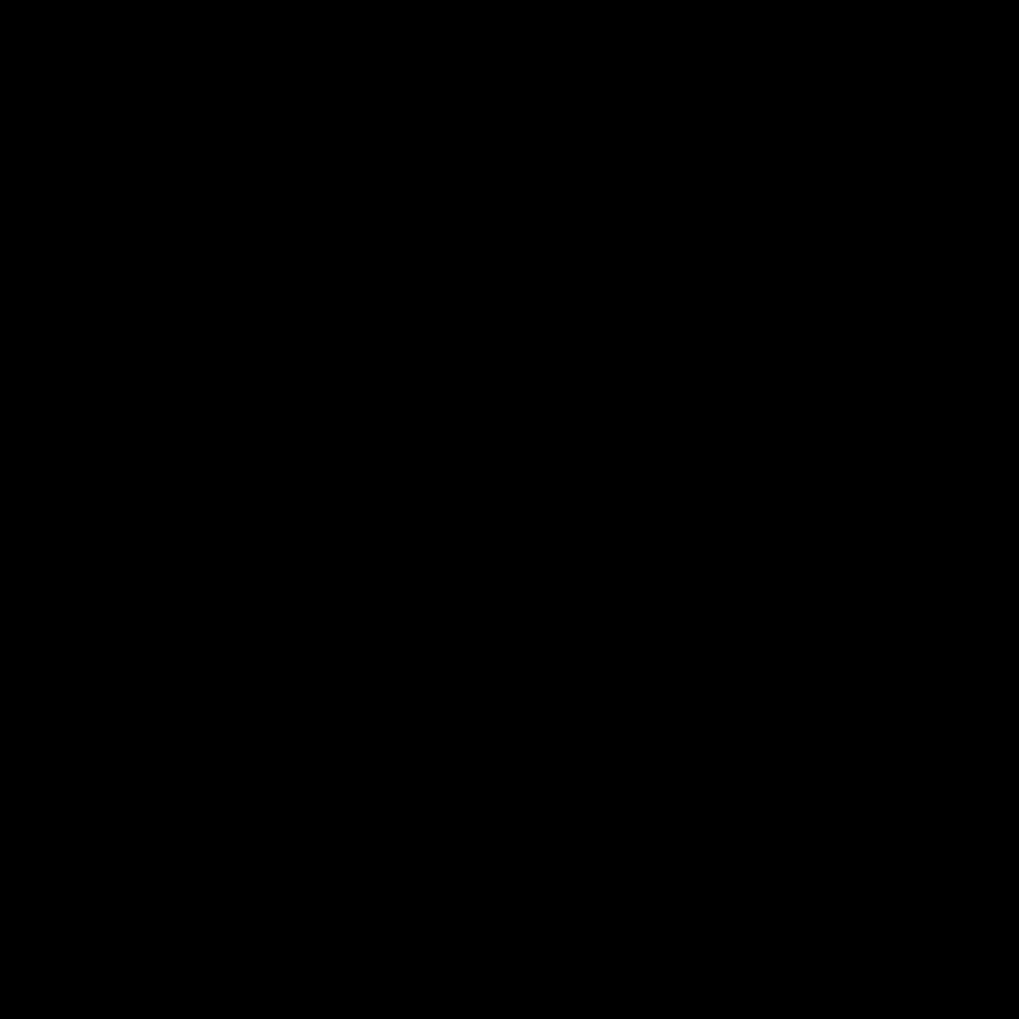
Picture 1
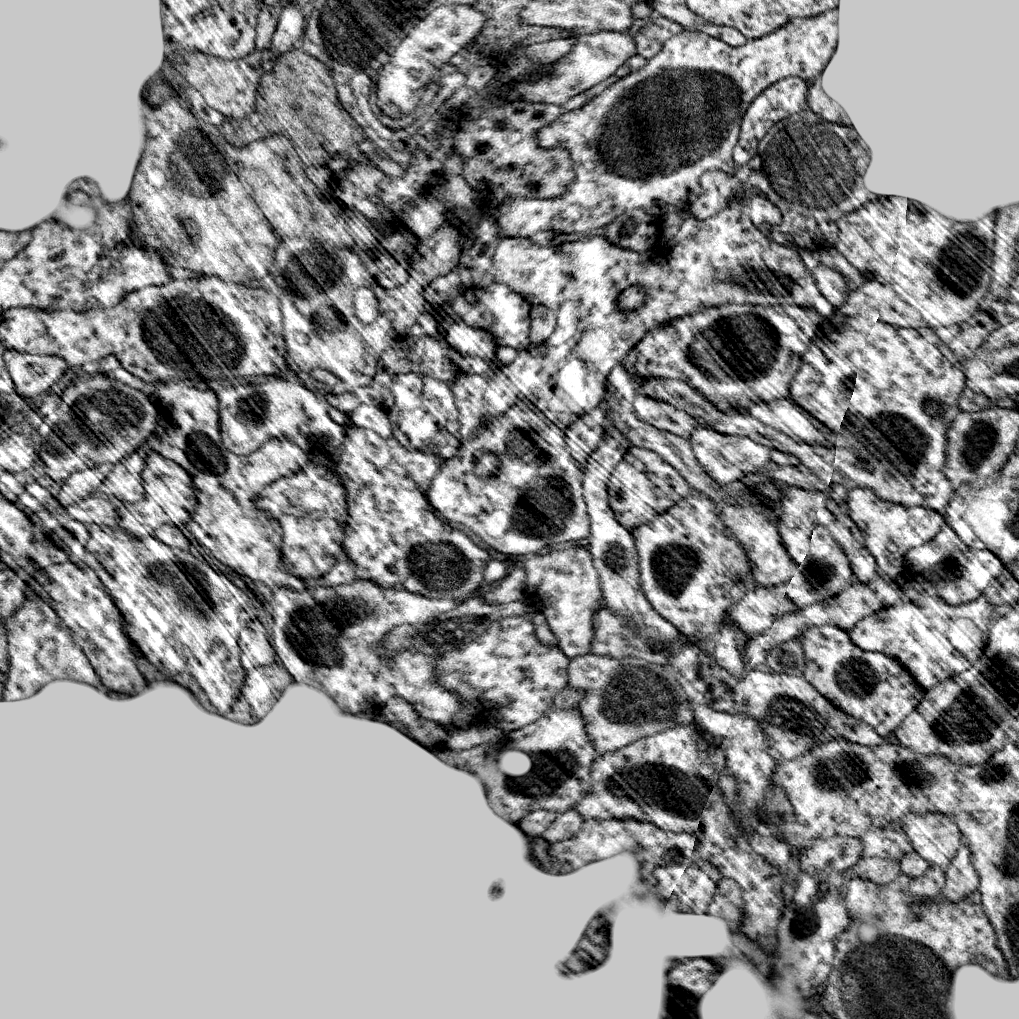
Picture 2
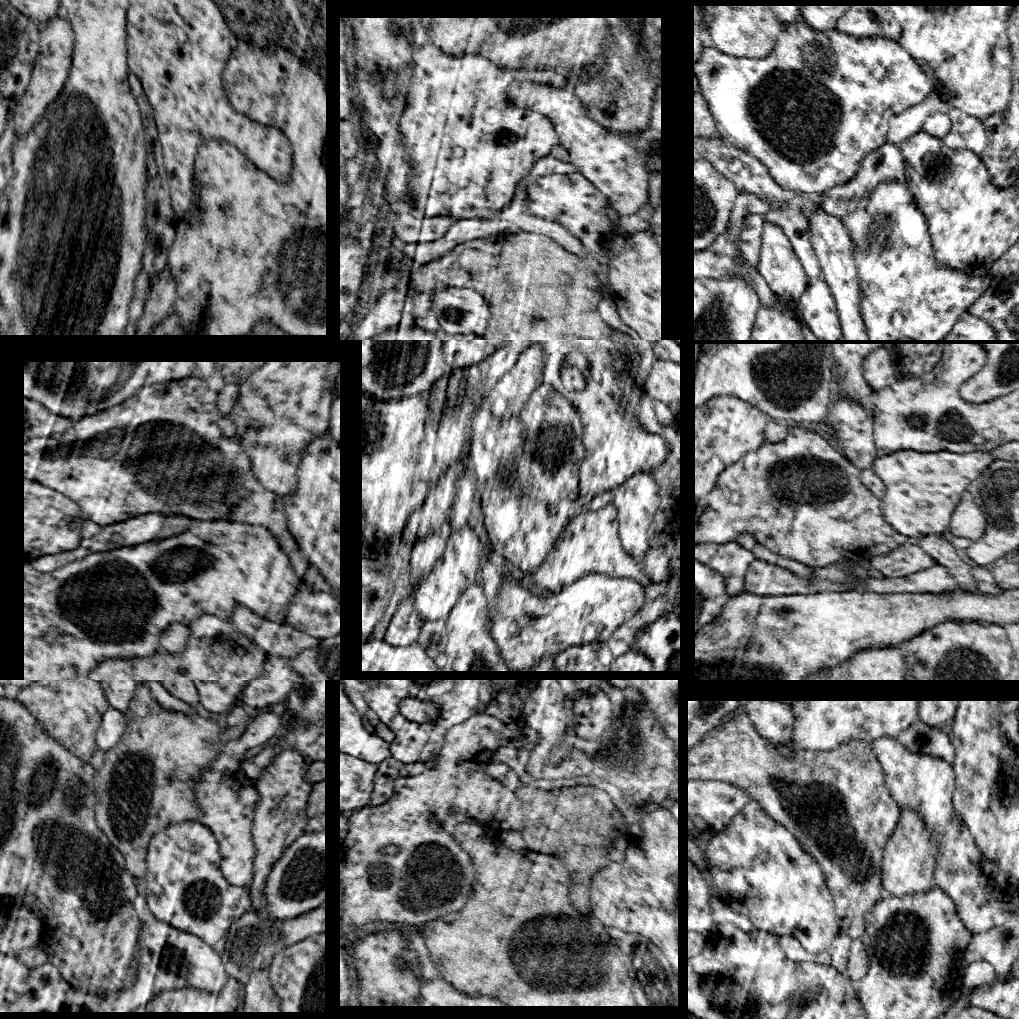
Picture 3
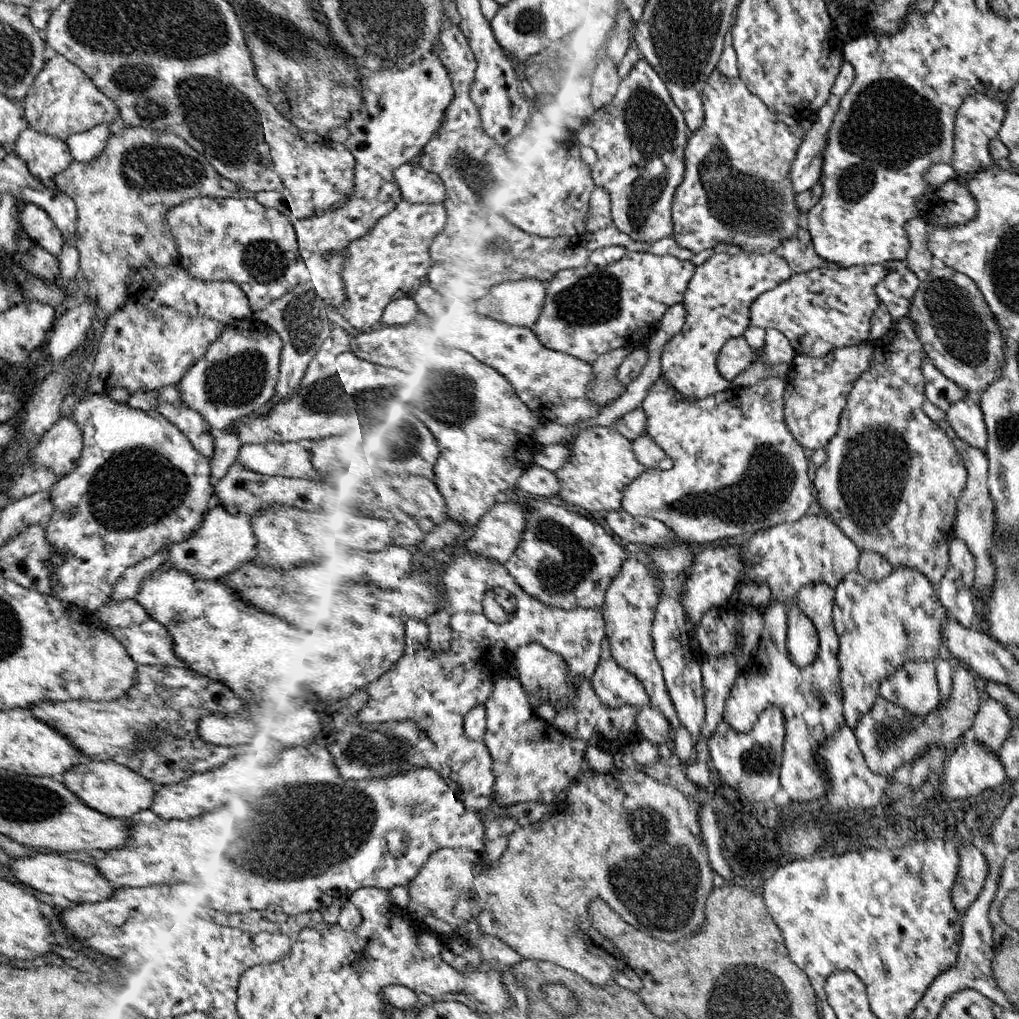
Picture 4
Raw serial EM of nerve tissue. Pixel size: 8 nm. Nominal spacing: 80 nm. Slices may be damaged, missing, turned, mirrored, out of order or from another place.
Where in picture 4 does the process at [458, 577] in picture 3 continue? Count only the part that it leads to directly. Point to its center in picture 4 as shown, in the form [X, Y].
[604, 463]

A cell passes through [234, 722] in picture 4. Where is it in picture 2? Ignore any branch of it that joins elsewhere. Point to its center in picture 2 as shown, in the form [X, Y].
[725, 257]

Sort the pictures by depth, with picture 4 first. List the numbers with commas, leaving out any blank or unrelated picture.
4, 3, 2

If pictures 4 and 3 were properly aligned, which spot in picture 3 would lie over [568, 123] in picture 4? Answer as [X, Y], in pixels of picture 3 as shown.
[713, 904]

